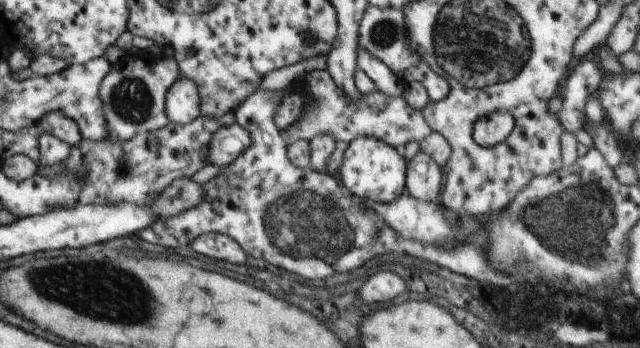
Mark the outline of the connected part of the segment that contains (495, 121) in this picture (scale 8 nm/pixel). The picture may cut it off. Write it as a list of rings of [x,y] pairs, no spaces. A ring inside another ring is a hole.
[[[493,111],[478,118],[473,126],[473,139],[483,147],[493,147],[505,141],[515,125],[509,111]]]

